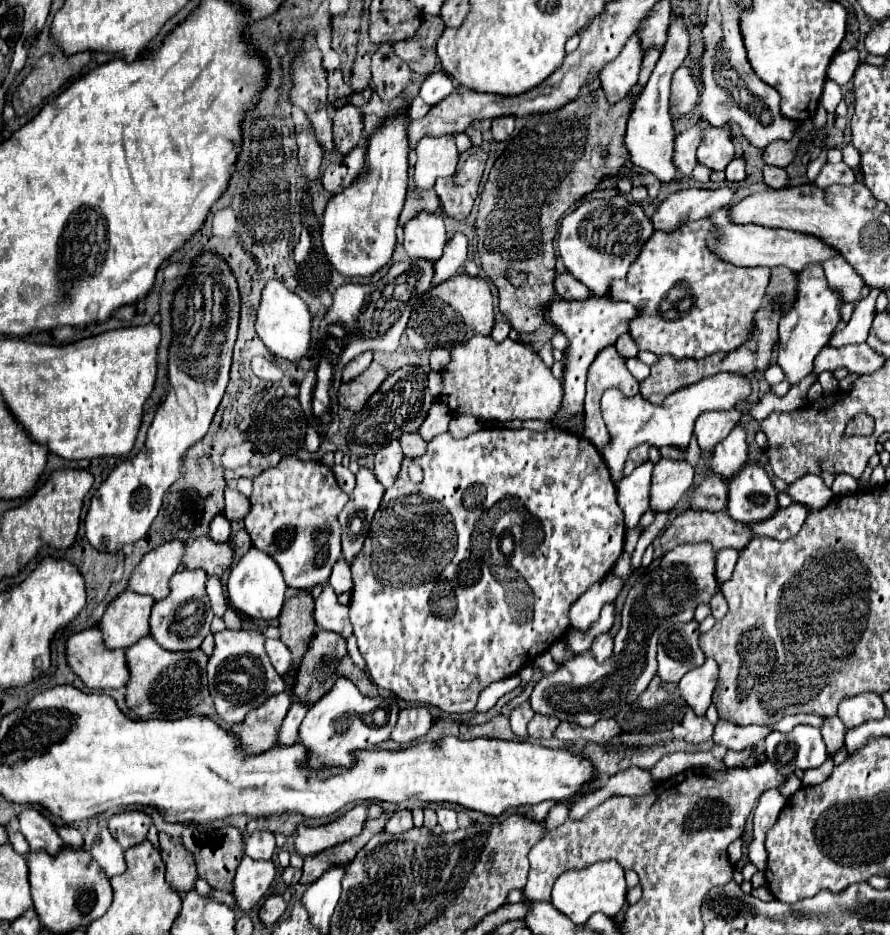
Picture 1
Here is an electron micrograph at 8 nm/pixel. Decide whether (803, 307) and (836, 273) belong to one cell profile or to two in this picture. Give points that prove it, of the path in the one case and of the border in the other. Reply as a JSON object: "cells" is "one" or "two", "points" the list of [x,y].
{"cells":"two","points":[[821,265],[824,269],[828,282],[831,284],[831,287],[835,288],[843,296],[844,303]]}

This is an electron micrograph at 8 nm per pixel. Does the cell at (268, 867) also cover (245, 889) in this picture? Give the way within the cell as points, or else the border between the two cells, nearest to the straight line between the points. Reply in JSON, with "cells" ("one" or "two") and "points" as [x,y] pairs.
{"cells":"one","points":[[259,879]]}

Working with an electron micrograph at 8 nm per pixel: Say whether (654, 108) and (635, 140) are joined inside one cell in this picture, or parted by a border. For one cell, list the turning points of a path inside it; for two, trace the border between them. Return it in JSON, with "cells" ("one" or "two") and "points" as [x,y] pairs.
{"cells":"one","points":[[645,124]]}

